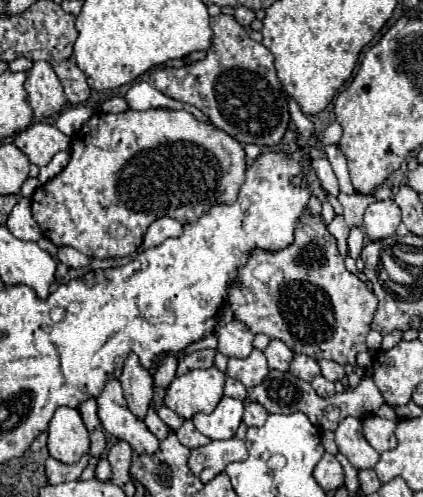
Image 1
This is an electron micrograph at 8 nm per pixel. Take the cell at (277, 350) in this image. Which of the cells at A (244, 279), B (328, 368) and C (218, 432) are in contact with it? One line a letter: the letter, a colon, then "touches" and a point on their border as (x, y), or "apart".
A: touches (284, 343)
B: apart
C: apart

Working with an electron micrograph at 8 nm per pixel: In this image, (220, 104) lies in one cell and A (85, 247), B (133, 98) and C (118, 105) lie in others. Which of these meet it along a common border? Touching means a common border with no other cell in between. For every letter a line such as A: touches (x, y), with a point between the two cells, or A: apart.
A: touches (226, 133)
B: touches (178, 100)
C: apart

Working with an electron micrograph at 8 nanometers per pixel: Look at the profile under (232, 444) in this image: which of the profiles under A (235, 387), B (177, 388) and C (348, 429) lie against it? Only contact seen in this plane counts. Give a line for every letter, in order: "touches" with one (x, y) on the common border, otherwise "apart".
A: apart
B: apart
C: apart

